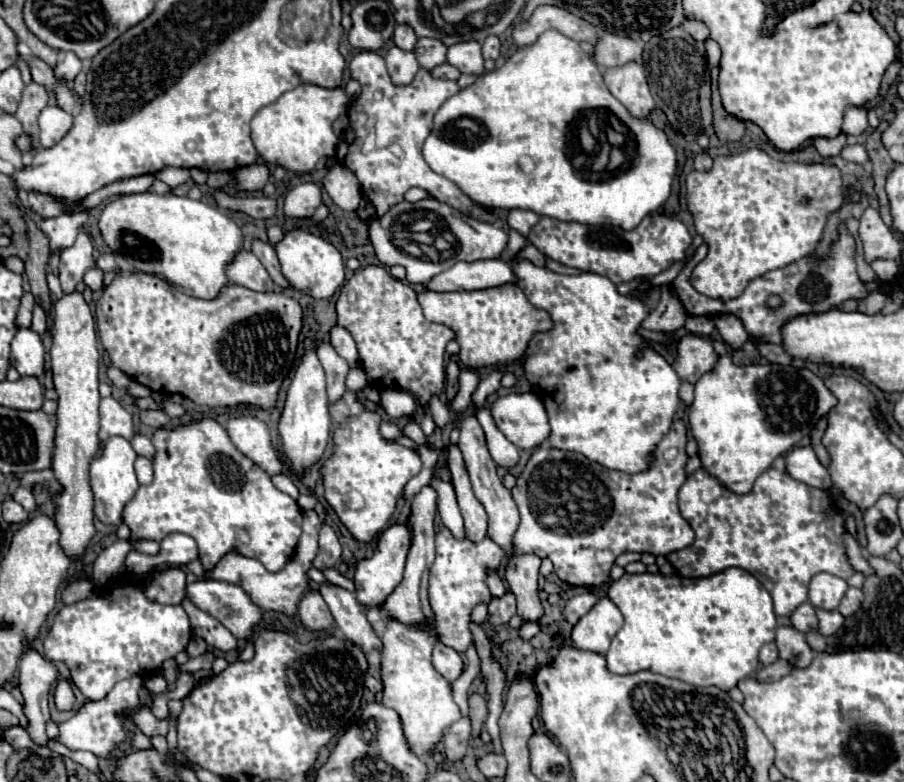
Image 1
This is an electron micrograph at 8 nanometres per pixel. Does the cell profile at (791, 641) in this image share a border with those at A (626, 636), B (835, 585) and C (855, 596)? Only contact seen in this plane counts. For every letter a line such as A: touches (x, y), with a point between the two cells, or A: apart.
A: touches (775, 632)
B: apart
C: apart

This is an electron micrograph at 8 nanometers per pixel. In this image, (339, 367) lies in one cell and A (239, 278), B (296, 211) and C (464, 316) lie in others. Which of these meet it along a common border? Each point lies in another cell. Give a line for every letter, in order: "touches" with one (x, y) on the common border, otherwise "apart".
A: apart
B: apart
C: apart

